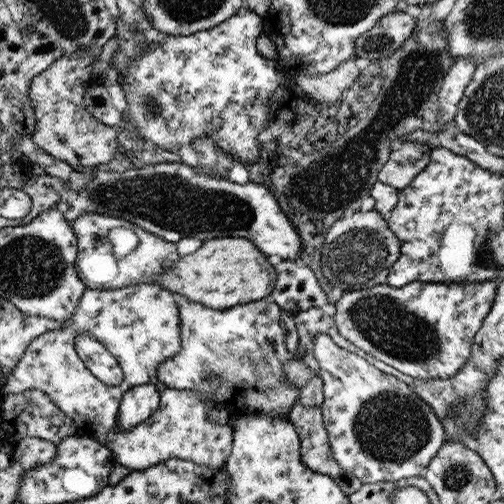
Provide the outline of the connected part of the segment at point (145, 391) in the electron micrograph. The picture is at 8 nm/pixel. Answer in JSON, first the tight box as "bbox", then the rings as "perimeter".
{"bbox":[117,385,160,430],"perimeter":[[[140,385],[127,390],[120,404],[117,426],[121,430],[138,426],[147,418],[153,417],[159,402],[160,395],[154,385]]]}

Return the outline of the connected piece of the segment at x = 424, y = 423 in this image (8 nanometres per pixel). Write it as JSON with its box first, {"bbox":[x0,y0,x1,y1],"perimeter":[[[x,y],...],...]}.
{"bbox":[313,333,446,484],"perimeter":[[[318,333],[314,336],[313,353],[319,368],[318,376],[324,381],[324,402],[320,408],[322,408],[323,422],[329,436],[332,456],[335,458],[335,461],[342,466],[346,472],[352,473],[357,479],[360,479],[366,484],[396,482],[397,480],[402,480],[402,478],[410,478],[413,476],[424,477],[428,463],[446,441],[445,430],[442,423],[438,420],[438,417],[434,415],[432,409],[426,405],[426,402],[424,402],[424,400],[422,400],[422,398],[420,398],[413,390],[410,390],[410,387],[405,382],[398,380],[395,376],[378,370],[378,368],[372,366],[366,359],[362,358],[362,356],[358,356],[353,352],[340,348],[340,346],[336,345],[328,335]]]}

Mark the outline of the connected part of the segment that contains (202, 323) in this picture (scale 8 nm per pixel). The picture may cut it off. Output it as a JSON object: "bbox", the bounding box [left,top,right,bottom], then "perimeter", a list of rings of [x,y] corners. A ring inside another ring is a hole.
{"bbox":[157,295,301,424],"perimeter":[[[175,295],[175,302],[180,319],[180,351],[172,358],[158,366],[157,377],[168,388],[182,390],[196,388],[204,392],[204,404],[210,410],[225,409],[231,424],[241,416],[270,416],[275,419],[286,419],[295,405],[300,388],[289,384],[283,378],[282,365],[289,360],[295,360],[295,352],[301,342],[296,328],[295,315],[280,309],[268,299],[234,306],[233,308],[214,310],[192,300]],[[206,377],[221,378],[212,387],[206,382]]]}

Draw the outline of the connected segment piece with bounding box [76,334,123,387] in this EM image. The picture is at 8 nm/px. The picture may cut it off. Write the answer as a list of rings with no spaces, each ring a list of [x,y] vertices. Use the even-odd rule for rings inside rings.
[[[90,334],[76,338],[76,352],[86,365],[86,368],[104,384],[116,387],[123,382],[123,372],[117,358],[110,351],[96,342]]]

